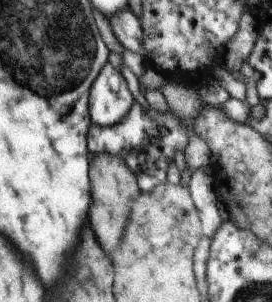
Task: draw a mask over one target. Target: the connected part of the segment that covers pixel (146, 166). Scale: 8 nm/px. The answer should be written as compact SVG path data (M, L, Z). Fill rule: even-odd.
M132 104L130 110L117 123L110 126L98 126L92 123L87 130L88 150L92 151L93 156L96 153L108 153L111 155L120 155L129 166L129 169L136 174L138 187L140 191L152 190L157 184L166 181L166 169L168 163L174 156L174 150L184 150L188 144L188 134L184 122L180 123L179 119L168 109L166 111L155 111L148 108L146 111L138 104Z

